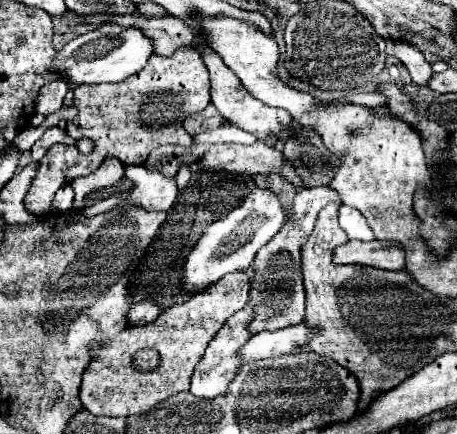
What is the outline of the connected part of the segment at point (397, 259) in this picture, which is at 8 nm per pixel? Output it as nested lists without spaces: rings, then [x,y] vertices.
[[[348,240],[334,248],[332,258],[334,264],[360,264],[382,270],[402,270],[404,264],[402,248],[398,248],[398,244],[378,244],[378,240]]]

